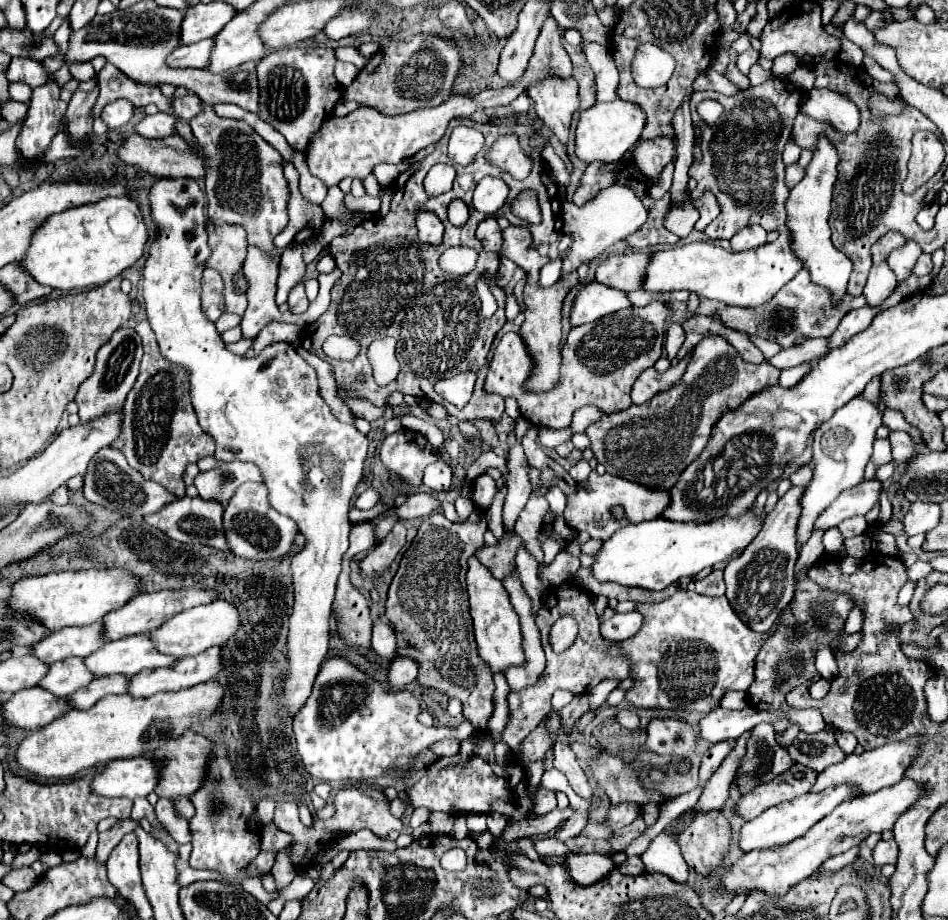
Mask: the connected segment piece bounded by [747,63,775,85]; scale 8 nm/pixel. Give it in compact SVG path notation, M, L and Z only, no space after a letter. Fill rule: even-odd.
M755 63L751 69L749 69L749 81L751 81L751 85L759 85L759 83L763 83L763 81L767 81L767 79L773 79L775 75L771 73L771 71L765 71L759 63Z

